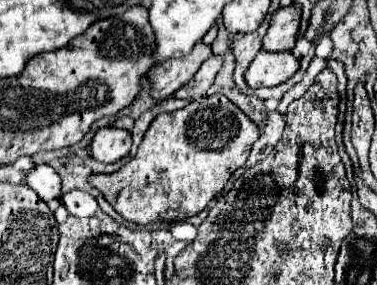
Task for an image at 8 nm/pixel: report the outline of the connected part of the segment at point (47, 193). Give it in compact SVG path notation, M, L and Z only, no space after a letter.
M38 164L34 166L24 182L44 200L44 202L50 202L54 198L60 196L60 176L56 174L56 170L50 166L50 164Z

